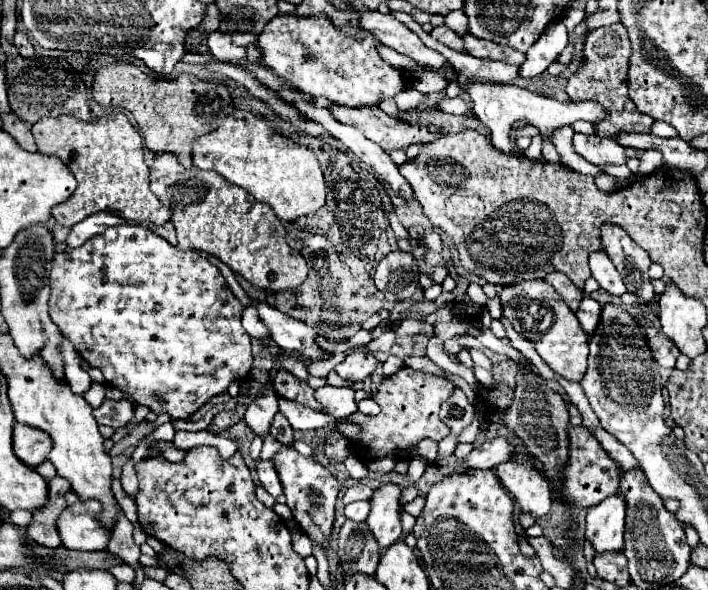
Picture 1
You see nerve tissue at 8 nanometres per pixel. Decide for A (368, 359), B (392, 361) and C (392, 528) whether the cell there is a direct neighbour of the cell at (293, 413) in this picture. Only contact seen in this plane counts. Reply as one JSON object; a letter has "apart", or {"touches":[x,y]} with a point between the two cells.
{"A":"apart","B":"apart","C":"apart"}

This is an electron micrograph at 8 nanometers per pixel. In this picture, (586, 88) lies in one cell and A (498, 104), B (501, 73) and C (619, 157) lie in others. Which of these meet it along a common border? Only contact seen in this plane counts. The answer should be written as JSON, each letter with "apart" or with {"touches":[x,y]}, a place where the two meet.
{"A":{"touches":[594,103]},"B":"apart","C":{"touches":[604,137]}}

